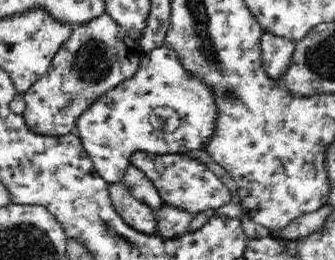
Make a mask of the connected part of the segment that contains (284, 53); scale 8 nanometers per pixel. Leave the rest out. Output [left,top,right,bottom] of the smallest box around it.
[260,30,295,84]

